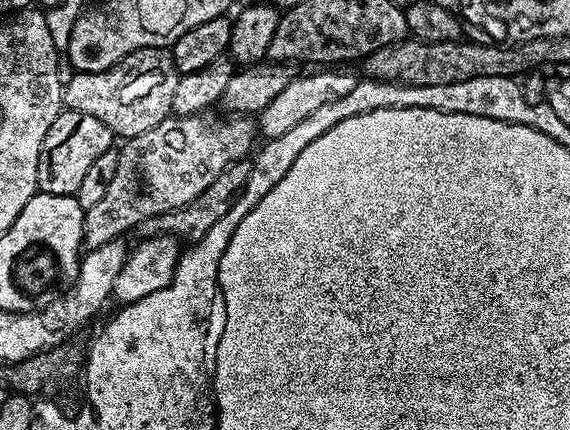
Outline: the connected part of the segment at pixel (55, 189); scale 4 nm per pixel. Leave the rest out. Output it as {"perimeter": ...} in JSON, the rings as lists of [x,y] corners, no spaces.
{"perimeter":[[[64,110],[57,118],[53,118],[53,126],[45,134],[45,142],[41,142],[41,154],[37,162],[37,182],[39,192],[48,192],[54,196],[74,196],[85,178],[85,173],[101,154],[112,151],[113,134],[105,122],[93,118],[93,114],[81,114]]]}

